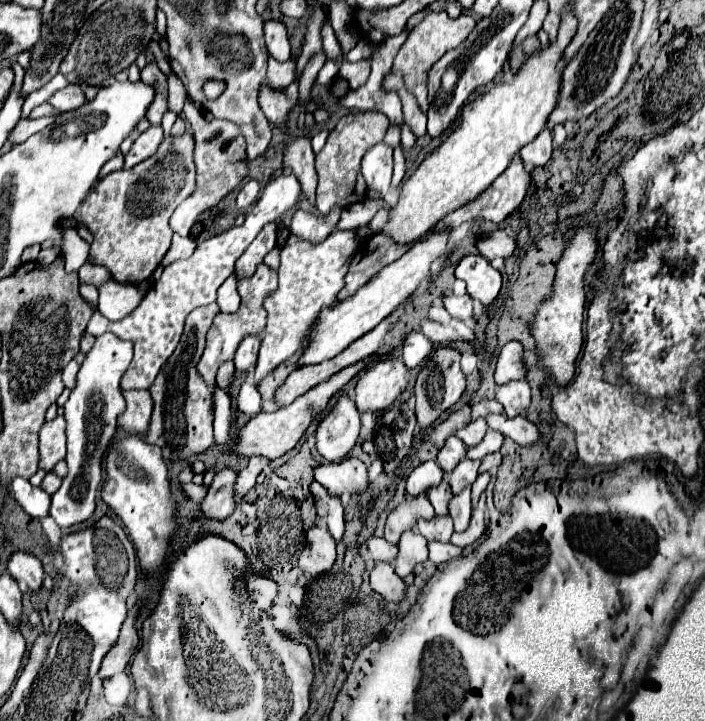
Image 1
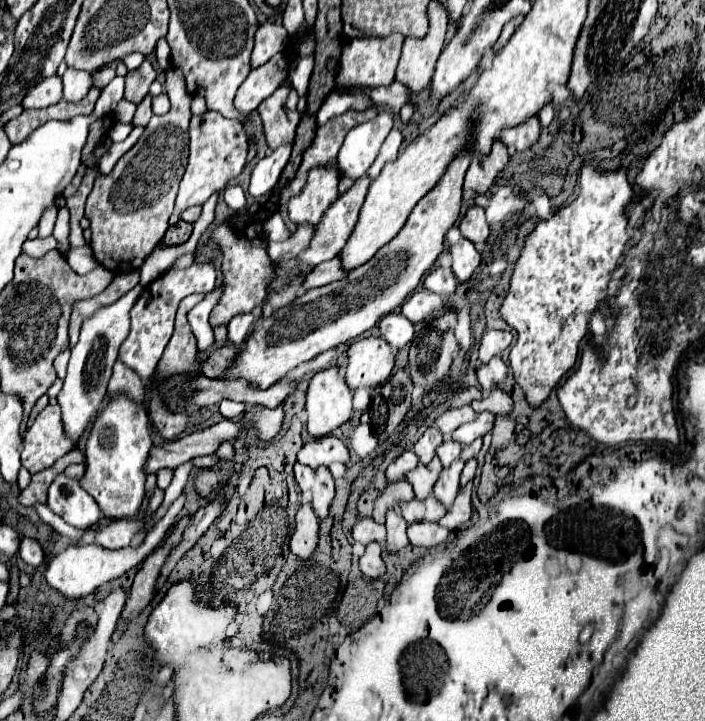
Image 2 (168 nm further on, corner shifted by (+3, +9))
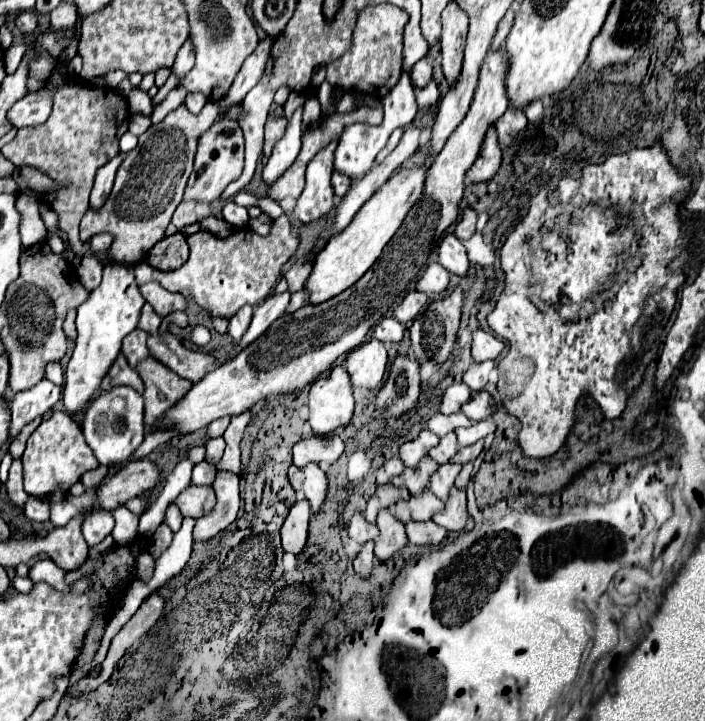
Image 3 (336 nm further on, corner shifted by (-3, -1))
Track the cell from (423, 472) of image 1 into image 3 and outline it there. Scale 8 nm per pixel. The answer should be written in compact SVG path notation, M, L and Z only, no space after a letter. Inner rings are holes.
M394 456L394 458L386 460L386 464L378 470L376 480L378 480L378 484L390 484L392 478L394 478L394 476L400 476L404 470L406 470L404 462L400 462L400 458Z

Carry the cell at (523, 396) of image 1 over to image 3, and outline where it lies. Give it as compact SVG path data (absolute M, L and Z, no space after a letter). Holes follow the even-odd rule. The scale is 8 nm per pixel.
M480 362L480 364L472 364L472 366L464 372L462 380L464 380L466 386L470 386L470 390L480 392L480 390L484 390L486 384L490 382L490 376L492 376L494 370L496 370L496 362Z

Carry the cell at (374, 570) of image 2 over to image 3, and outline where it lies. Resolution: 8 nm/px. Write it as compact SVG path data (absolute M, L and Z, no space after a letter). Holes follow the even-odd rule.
M366 542L362 546L358 558L354 560L356 574L360 574L362 578L370 578L370 574L372 574L372 560L374 560L374 542Z

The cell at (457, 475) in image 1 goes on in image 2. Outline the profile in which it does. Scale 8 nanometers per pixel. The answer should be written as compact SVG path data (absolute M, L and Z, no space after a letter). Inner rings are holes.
M444 438L442 444L436 448L436 456L440 458L440 462L444 466L450 466L452 460L456 460L460 456L460 444L454 442L452 438Z

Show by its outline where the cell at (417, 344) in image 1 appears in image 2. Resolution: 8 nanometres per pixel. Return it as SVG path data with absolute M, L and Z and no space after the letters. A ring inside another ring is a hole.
M386 314L380 324L378 324L378 330L382 334L382 338L394 348L402 348L406 346L412 338L414 338L414 326L408 318L404 318L402 314Z

